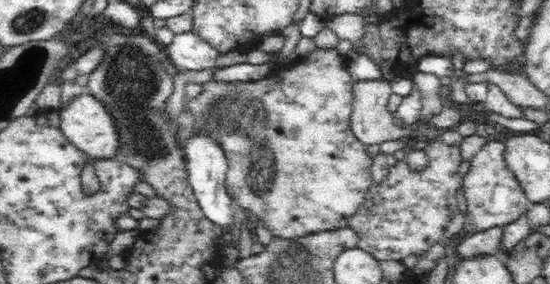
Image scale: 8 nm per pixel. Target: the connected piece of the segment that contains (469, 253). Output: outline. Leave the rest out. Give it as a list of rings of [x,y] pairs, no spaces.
[[[502,227],[489,228],[465,236],[456,246],[456,257],[462,260],[474,260],[474,257],[486,256],[486,253],[498,253],[502,238]]]

